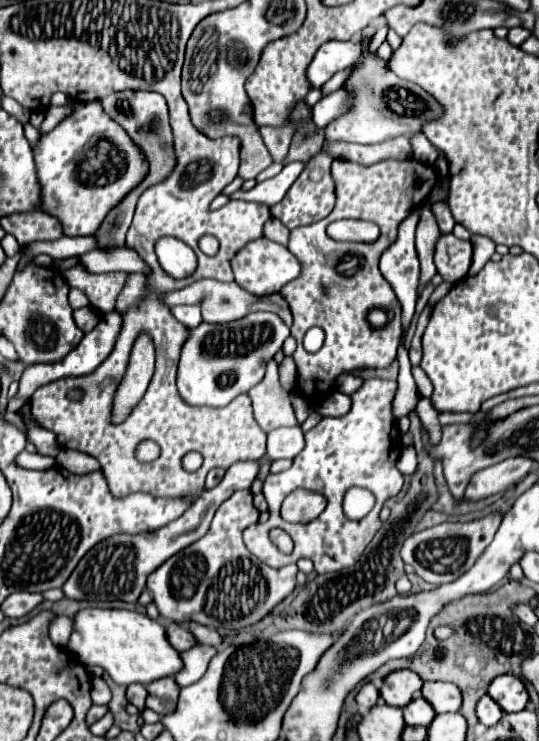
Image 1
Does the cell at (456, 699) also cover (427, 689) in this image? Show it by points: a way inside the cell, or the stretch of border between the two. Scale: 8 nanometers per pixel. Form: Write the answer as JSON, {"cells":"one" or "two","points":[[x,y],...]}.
{"cells":"one","points":[[453,702]]}

